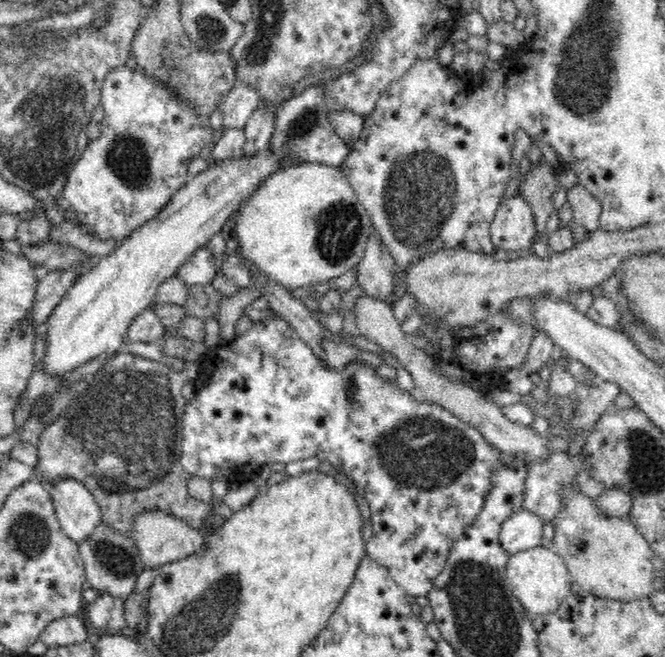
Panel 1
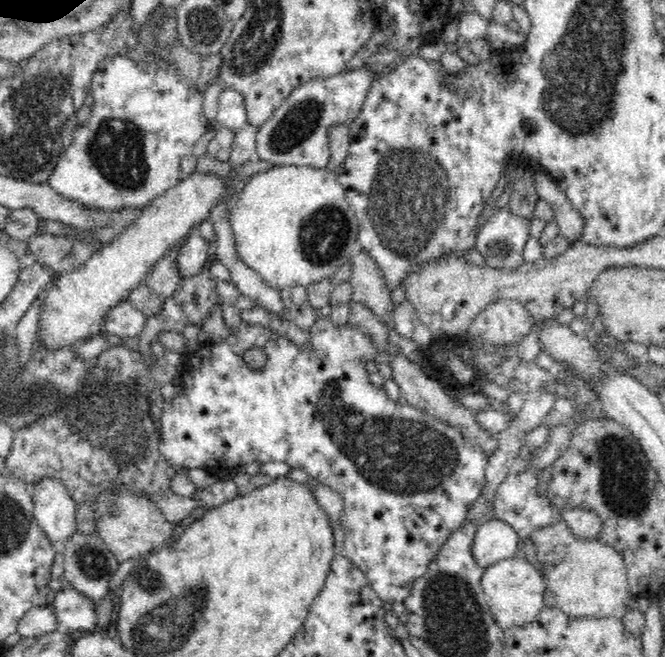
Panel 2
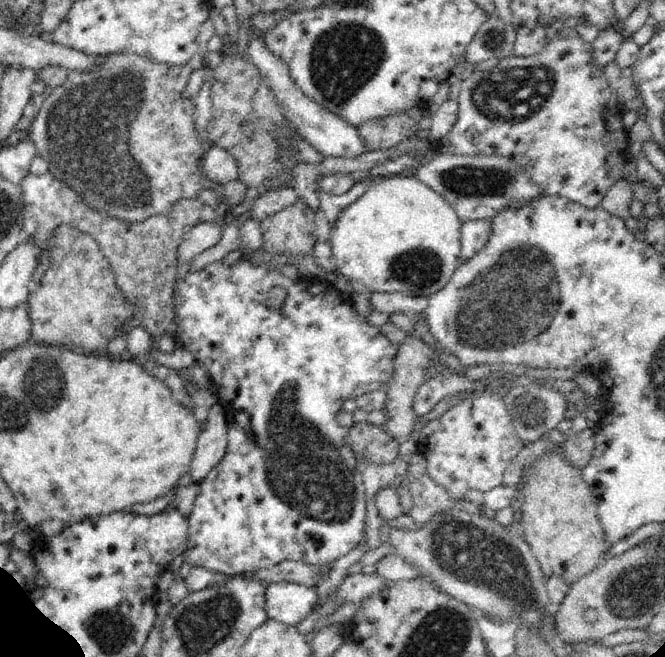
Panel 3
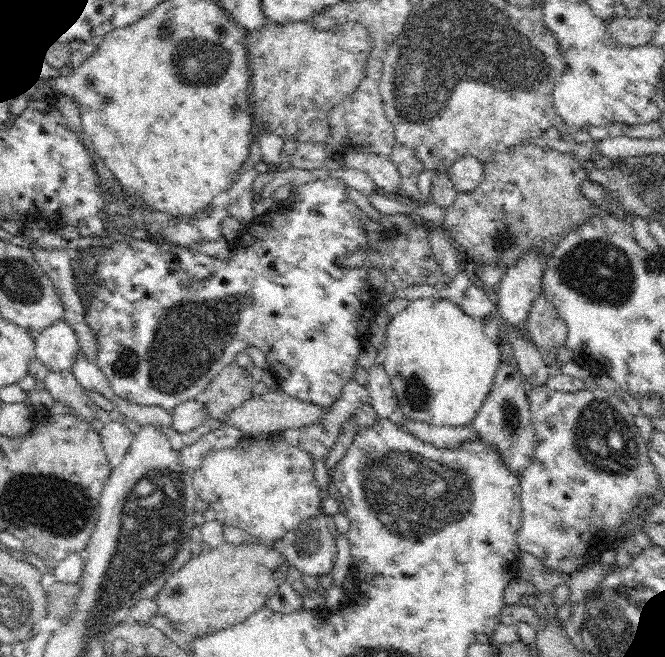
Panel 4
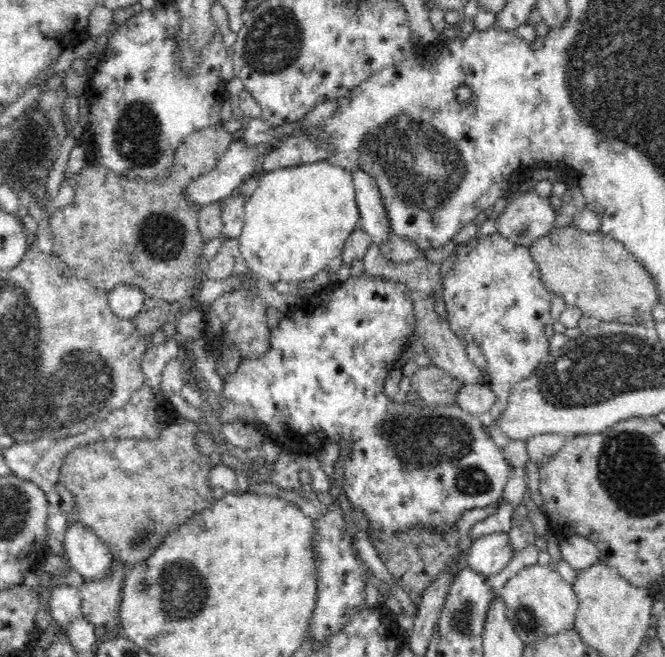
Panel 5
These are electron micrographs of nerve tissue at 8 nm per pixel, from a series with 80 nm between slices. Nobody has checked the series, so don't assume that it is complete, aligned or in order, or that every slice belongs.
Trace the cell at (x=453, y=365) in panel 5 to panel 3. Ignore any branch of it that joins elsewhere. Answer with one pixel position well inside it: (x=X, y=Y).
(x=412, y=357)

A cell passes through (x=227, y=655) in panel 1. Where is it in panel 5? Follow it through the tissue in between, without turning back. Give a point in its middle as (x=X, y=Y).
(x=254, y=590)

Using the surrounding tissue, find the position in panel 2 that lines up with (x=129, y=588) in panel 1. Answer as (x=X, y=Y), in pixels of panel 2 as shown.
(x=105, y=582)

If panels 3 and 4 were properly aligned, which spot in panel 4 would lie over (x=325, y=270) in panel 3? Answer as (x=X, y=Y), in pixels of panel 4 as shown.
(x=387, y=306)

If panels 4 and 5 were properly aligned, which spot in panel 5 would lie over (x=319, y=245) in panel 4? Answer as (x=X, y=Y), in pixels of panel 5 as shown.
(x=270, y=385)

